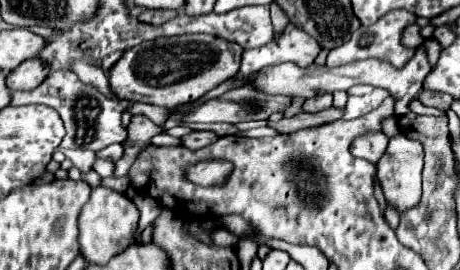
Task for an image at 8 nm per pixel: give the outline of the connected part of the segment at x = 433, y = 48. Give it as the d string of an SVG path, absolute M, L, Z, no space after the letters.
M427 38L425 40L425 48L427 48L427 56L429 56L429 64L435 66L437 60L439 60L439 54L441 54L441 46L435 38Z

